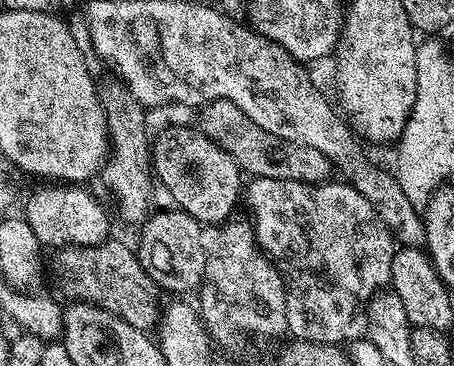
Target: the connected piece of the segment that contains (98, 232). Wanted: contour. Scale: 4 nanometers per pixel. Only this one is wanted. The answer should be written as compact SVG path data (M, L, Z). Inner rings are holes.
M42 184L39 190L34 190L30 194L30 199L26 202L24 211L25 220L32 226L32 231L36 232L43 247L61 248L64 246L98 246L101 242L107 241L110 234L110 218L106 215L104 207L98 203L98 198L94 194L86 191L87 187L82 184Z

